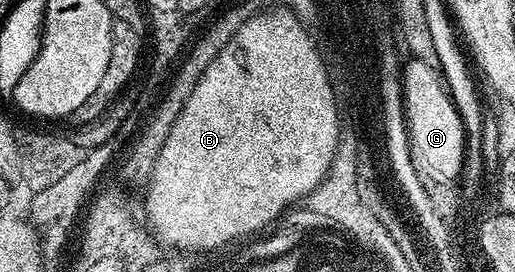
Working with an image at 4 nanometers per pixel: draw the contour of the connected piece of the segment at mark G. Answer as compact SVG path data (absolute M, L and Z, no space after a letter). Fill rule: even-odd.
M416 60L406 63L402 89L406 131L416 171L428 182L436 181L439 185L447 185L451 181L452 184L463 170L463 124L450 92L445 88L436 66Z

